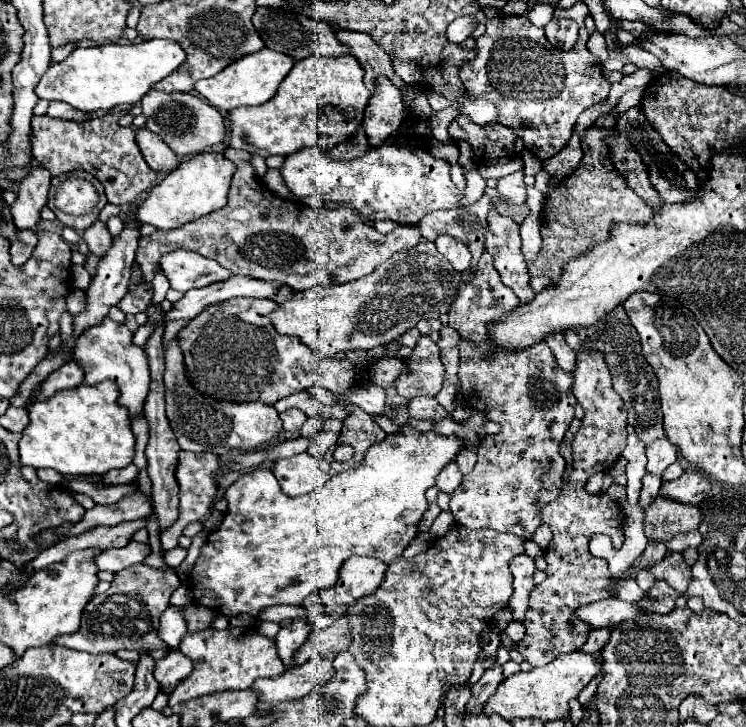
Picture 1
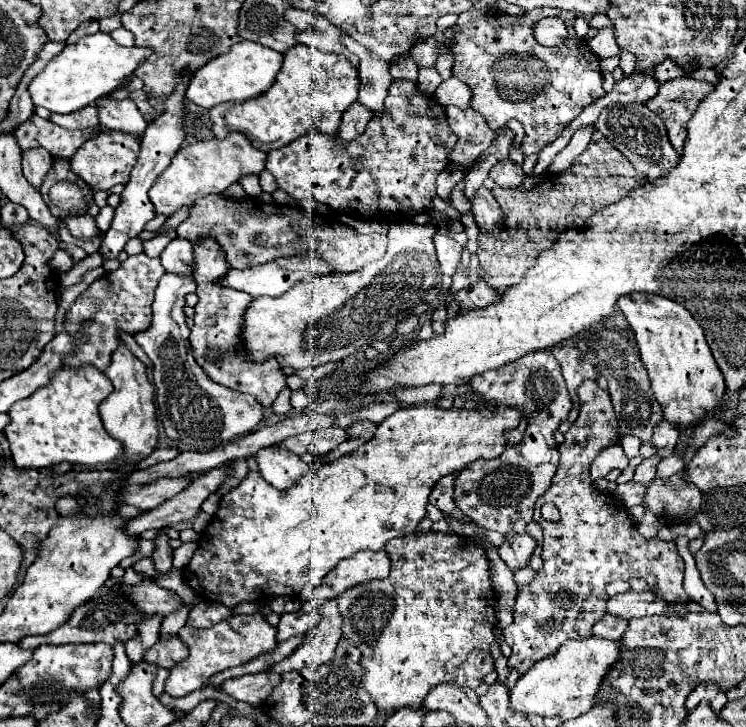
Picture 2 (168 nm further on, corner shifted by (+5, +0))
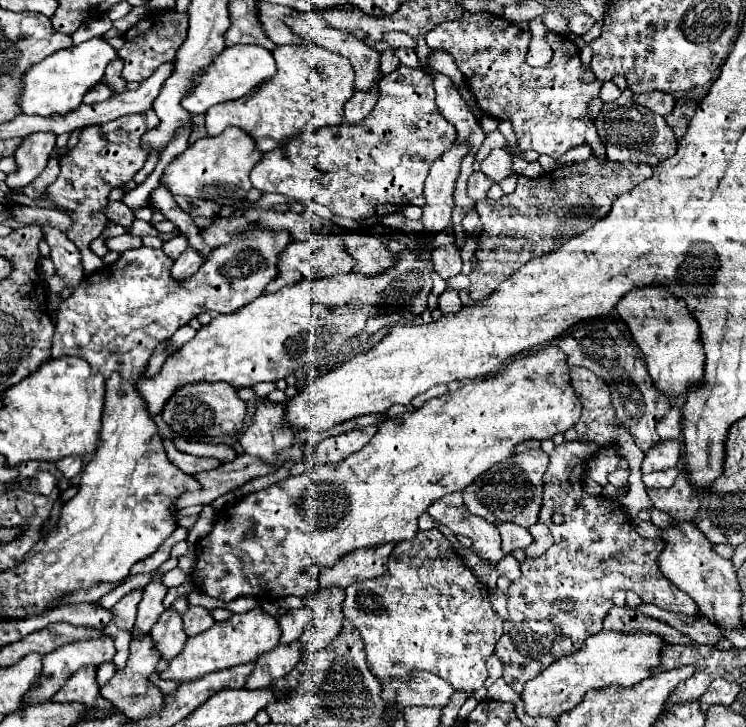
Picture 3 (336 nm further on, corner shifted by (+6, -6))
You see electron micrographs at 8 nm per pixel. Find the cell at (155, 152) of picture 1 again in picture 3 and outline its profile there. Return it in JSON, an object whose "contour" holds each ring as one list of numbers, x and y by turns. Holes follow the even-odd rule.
{"contour":[[102,84,102,86,96,86,92,92,88,92,88,96,84,96,84,104,106,102,110,96,112,96,112,90,106,84]]}

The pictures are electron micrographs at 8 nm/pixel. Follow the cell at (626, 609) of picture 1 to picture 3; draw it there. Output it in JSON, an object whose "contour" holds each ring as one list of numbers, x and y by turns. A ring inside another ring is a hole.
{"contour":[[638,604,634,610,644,616,650,616,650,618,670,624,672,628,690,636,698,644,716,644,718,640,722,640,722,634,718,632,718,628,712,622,708,622,708,618,704,618,704,616,672,614,668,610,660,610,658,606,652,606,652,604]]}

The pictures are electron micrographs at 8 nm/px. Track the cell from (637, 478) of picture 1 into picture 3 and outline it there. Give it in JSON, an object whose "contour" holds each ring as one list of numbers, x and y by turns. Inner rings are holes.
{"contour":[[614,446,598,450,598,454,594,454,588,460,588,476,592,480,596,480,598,484,606,484,608,482,608,474,618,470,618,462,620,462,620,456,618,456]]}

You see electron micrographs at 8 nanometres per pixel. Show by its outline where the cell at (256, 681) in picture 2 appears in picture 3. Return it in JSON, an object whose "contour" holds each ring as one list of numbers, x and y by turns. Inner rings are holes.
{"contour":[[300,642,276,646,274,650,262,654,256,660,256,668,248,676,244,688,248,690,268,688,274,680,290,674,290,670,298,664,298,660,300,660]]}

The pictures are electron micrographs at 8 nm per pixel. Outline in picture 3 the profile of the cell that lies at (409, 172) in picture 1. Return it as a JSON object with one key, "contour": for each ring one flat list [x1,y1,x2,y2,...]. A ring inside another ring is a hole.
{"contour":[[400,66,380,80,380,98,362,126,338,124,324,126,316,132,304,132,292,138,288,144,266,152,262,160,254,166,250,180,254,188,262,192,278,192,292,200,314,200,318,204,324,204,334,212,334,216,354,220,382,218,394,212,402,212,414,198,422,196,424,180,432,162,440,154,444,154,444,150,448,150,454,140,456,128,444,120,434,102,432,78,426,76,422,70]]}

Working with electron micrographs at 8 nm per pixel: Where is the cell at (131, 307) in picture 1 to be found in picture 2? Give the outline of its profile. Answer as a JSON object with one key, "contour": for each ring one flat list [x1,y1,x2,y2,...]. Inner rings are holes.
{"contour":[[145,252,129,256,115,272,107,272,87,288,75,300,75,304,65,314,65,332,75,338,75,348,71,356,63,356,65,366,93,364,105,370,111,364,111,354,121,340,121,332,137,334,151,326,151,302,159,278,163,276,163,266,159,258,149,258]]}

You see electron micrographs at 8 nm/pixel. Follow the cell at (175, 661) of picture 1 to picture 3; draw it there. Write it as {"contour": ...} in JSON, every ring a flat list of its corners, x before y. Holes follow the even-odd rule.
{"contour":[[166,610,160,616,160,620,154,624,150,638,154,642,154,650,160,652,160,658,164,658,168,662,174,660,182,652,182,648,188,640,186,632,182,630,180,614,176,614,174,610]]}

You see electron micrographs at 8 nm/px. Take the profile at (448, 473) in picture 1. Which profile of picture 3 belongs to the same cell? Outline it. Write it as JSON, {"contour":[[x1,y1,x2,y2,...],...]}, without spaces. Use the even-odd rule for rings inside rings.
{"contour":[[462,492,448,494,428,508,428,514,442,526,454,530,454,534,468,536,472,540,472,550,490,566,496,566,504,552,500,548,500,534,494,524,484,522,484,518,468,512,462,500]]}

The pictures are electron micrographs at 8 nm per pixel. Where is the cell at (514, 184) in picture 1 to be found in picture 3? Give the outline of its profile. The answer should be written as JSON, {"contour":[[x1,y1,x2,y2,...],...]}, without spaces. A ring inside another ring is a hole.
{"contour":[[492,150,488,158,482,162,482,172,492,180,500,182,514,174,514,162,512,156,506,150]]}

